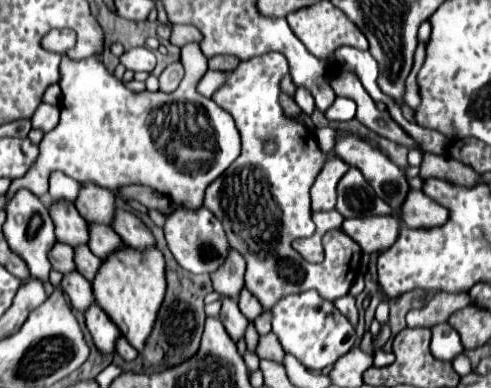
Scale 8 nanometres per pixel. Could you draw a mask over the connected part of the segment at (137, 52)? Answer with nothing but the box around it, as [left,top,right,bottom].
[121,48,155,72]

